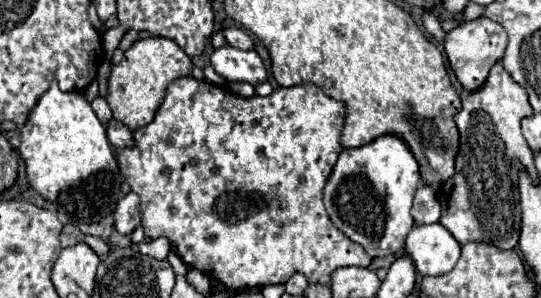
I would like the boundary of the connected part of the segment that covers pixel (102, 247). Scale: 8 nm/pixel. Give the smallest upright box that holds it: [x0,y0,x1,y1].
[84,236,110,258]

